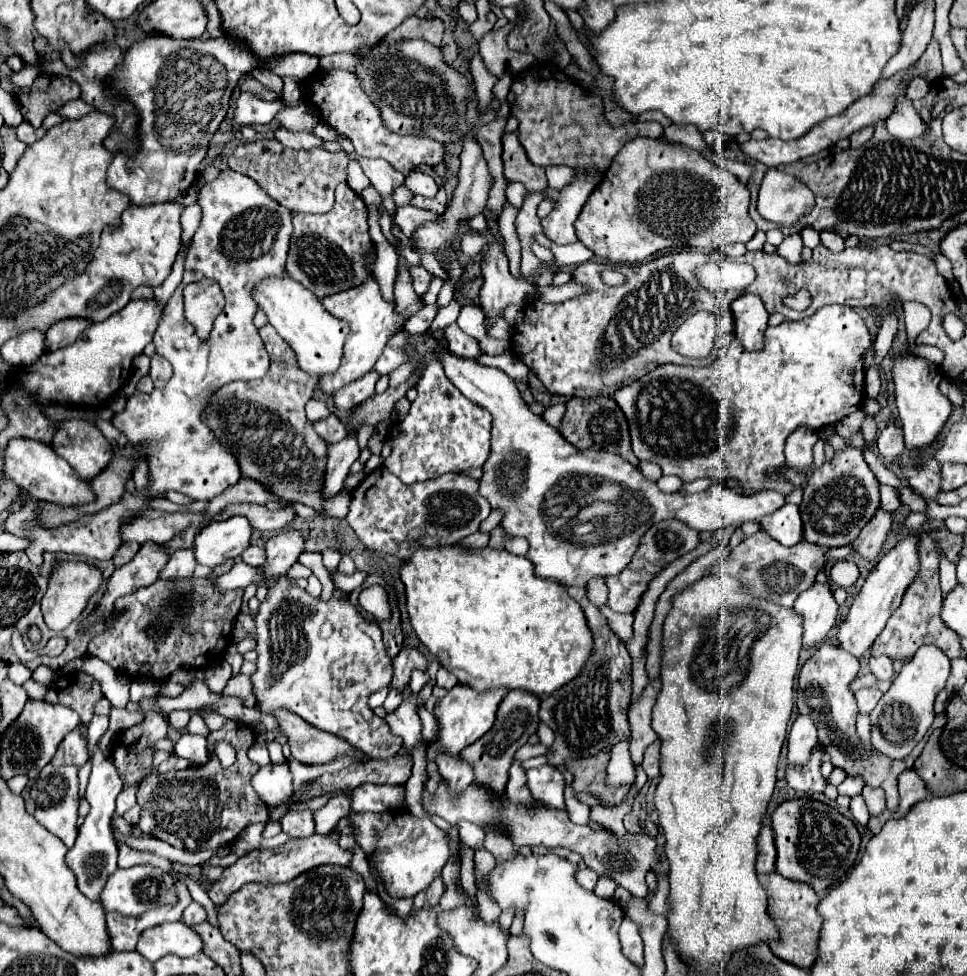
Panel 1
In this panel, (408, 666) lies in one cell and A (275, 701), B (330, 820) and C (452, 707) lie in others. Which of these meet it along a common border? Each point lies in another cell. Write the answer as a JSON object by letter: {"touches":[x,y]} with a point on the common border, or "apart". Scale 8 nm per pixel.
{"A":{"touches":[392,672]},"B":"apart","C":"apart"}

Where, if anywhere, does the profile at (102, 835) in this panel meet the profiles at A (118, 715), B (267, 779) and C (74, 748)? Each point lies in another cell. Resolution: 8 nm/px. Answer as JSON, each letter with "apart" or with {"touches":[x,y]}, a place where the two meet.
{"A":{"touches":[108,723]},"B":"apart","C":{"touches":[87,748]}}

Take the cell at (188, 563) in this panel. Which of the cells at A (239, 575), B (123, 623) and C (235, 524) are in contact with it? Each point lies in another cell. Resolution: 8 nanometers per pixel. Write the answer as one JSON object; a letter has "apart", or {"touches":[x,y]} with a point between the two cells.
{"A":"apart","B":{"touches":[176,578]},"C":{"touches":[194,556]}}

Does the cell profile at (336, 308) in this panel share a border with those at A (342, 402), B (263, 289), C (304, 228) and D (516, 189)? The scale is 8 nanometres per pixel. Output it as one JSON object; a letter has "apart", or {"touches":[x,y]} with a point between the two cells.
{"A":{"touches":[350,382]},"B":{"touches":[344,338]},"C":{"touches":[345,290]},"D":"apart"}

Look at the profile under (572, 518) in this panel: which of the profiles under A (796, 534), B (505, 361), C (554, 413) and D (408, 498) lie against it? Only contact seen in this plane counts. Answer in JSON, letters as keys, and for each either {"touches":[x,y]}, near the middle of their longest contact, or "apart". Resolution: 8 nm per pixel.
{"A":{"touches":[772,512]},"B":{"touches":[495,367]},"C":{"touches":[548,423]},"D":{"touches":[483,497]}}

